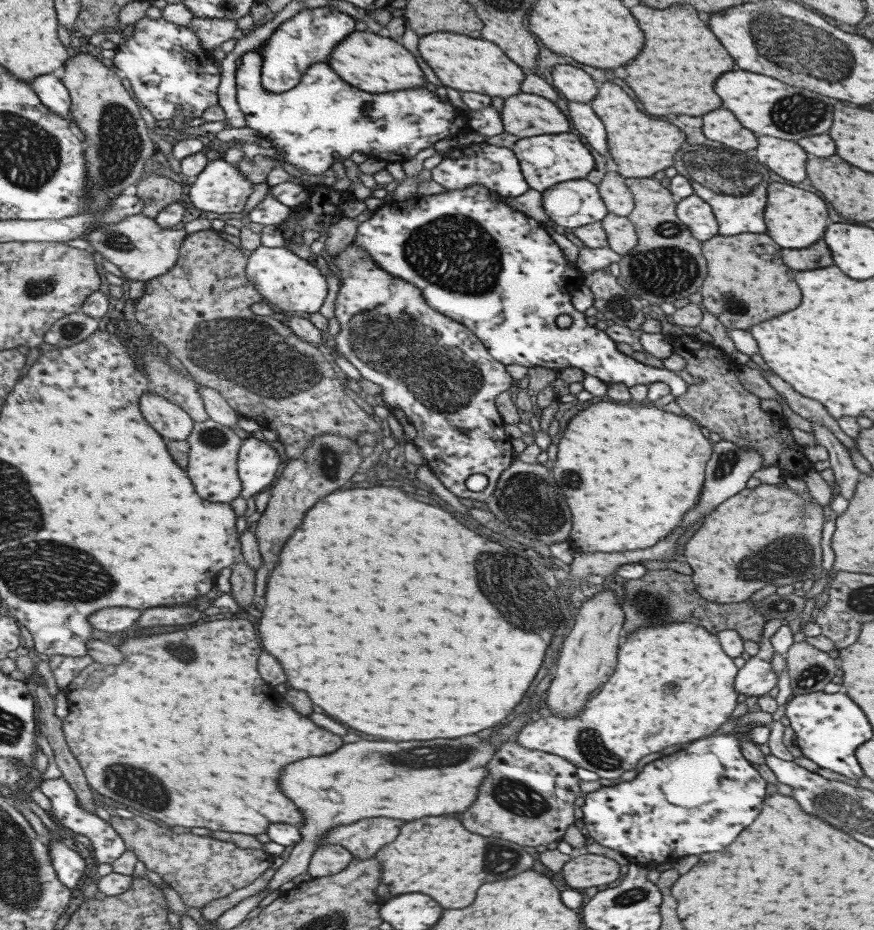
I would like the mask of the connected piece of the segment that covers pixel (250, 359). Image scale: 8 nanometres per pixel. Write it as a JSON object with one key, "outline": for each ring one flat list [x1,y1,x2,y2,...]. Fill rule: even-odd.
{"outline":[[211,229,185,235,178,250,176,263,163,275,157,275,155,279,146,281,144,293,133,301,135,320,142,326,147,335,153,337,155,342,163,345,171,353,172,358,179,360,195,384,216,390,236,414,255,420,263,428,275,430,278,434,278,441,284,446,285,453,289,459,296,459,303,455,305,447,317,435,336,434,355,441,359,432,377,434,377,432,381,431,377,419,365,413,348,395,345,395,344,386,336,377,331,365,325,360,324,353,319,351,318,348,307,344,307,342,303,342,303,339,295,336,291,330,283,326,279,321,267,316,253,314,251,306,254,303,262,302,262,296,253,288,253,285,245,276,246,258,237,247,219,237,217,232]]}

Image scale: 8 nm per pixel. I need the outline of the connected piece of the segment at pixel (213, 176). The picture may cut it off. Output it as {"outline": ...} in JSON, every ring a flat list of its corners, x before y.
{"outline":[[213,159,207,161,203,170,191,179,187,186,191,204,196,209,204,212,216,212,217,214,225,214,226,212,241,212,243,204,247,200,247,196,253,190,253,183,241,174,237,169,237,163,227,163,224,159]]}

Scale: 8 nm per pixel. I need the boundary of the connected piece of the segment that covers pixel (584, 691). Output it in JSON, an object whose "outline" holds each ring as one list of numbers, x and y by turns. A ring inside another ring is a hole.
{"outline":[[603,589,592,594,575,611,569,634,563,637,557,653,556,667,546,690,545,703,552,715,570,719,580,713,589,694,601,686,615,668,615,656,622,638,624,614,611,590]]}

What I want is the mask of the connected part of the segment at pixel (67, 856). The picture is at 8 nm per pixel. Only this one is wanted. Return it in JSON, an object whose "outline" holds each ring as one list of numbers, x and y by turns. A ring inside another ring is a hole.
{"outline":[[60,841,49,842,46,846,59,882,69,890,76,889,85,869,82,851,72,851]]}

